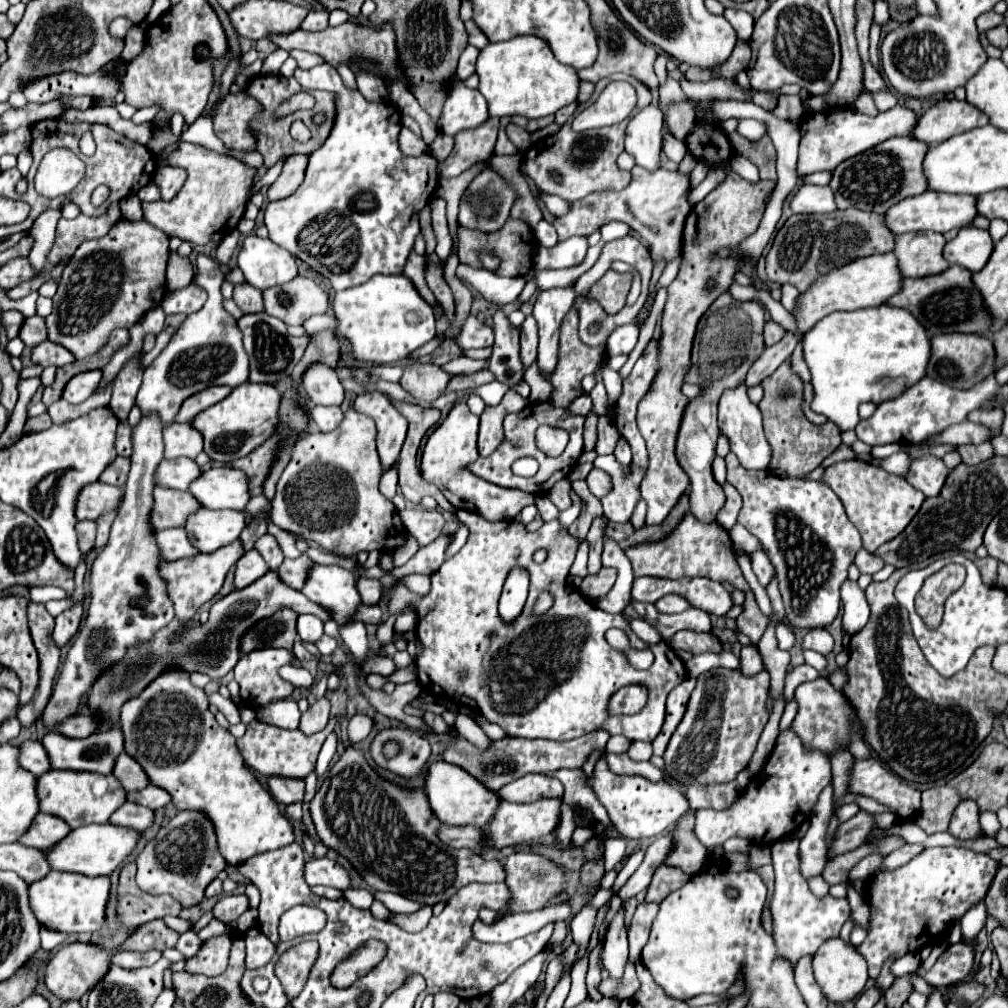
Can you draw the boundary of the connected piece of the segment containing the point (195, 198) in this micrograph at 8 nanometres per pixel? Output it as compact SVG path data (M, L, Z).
M182 144L176 154L170 154L170 160L164 164L182 166L188 172L188 178L170 202L152 202L142 204L144 220L158 226L168 236L178 236L192 244L208 244L210 240L218 244L226 234L230 234L242 220L246 202L252 196L256 182L256 168L244 166L234 156L224 156L214 150L206 150L198 144Z

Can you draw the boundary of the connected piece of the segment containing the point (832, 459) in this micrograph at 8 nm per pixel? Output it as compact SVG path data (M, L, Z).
M840 444L824 462L822 462L822 466L830 466L830 464L836 464L836 462L842 462L842 460L854 460L854 458L858 458L858 454L850 448L850 446L846 446L846 444Z

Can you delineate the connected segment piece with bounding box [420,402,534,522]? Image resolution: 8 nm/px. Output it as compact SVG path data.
M456 402L446 420L432 432L428 438L424 452L422 452L422 462L420 470L424 480L434 482L440 490L444 490L444 496L448 498L456 509L474 510L482 518L490 522L500 522L500 520L510 520L514 518L524 506L534 504L534 496L526 494L524 490L512 490L512 488L502 488L496 484L488 484L485 480L477 477L466 470L466 464L476 460L478 454L478 416L474 416L466 402Z

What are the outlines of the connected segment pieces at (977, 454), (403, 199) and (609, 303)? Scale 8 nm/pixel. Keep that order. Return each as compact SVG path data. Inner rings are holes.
M986 444L986 446L960 446L958 452L962 456L962 462L968 466L980 464L982 460L988 460L994 456L994 450L990 444Z
M322 64L310 70L296 68L294 78L306 90L328 90L338 94L338 118L334 130L326 144L322 144L314 154L310 154L306 178L300 188L284 198L270 202L264 212L264 222L270 234L270 240L278 246L292 252L296 258L304 260L316 272L326 276L332 282L336 292L348 290L352 286L360 286L370 280L374 274L400 274L408 262L408 256L414 248L414 240L420 234L418 226L418 210L428 202L438 186L436 160L430 154L422 154L418 158L404 156L398 148L398 130L402 128L400 114L392 104L370 104L362 98L360 92L350 92L334 66ZM326 214L326 232L324 238L318 234L310 234L310 238L300 238L300 232L314 218L324 218Z
M608 270L600 278L600 282L592 286L590 296L598 300L598 304L606 310L606 314L616 314L626 304L630 282L632 282L630 274L618 274L614 270Z

